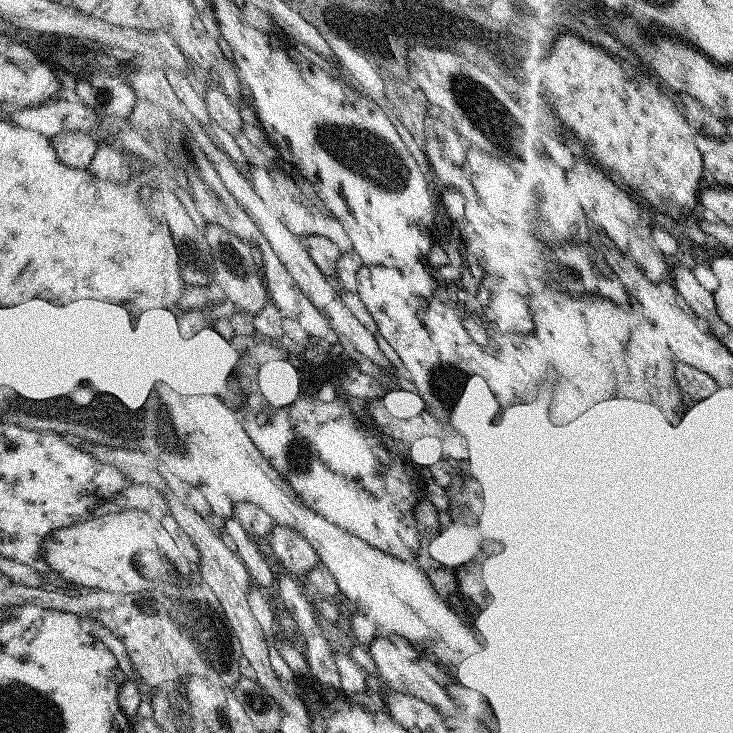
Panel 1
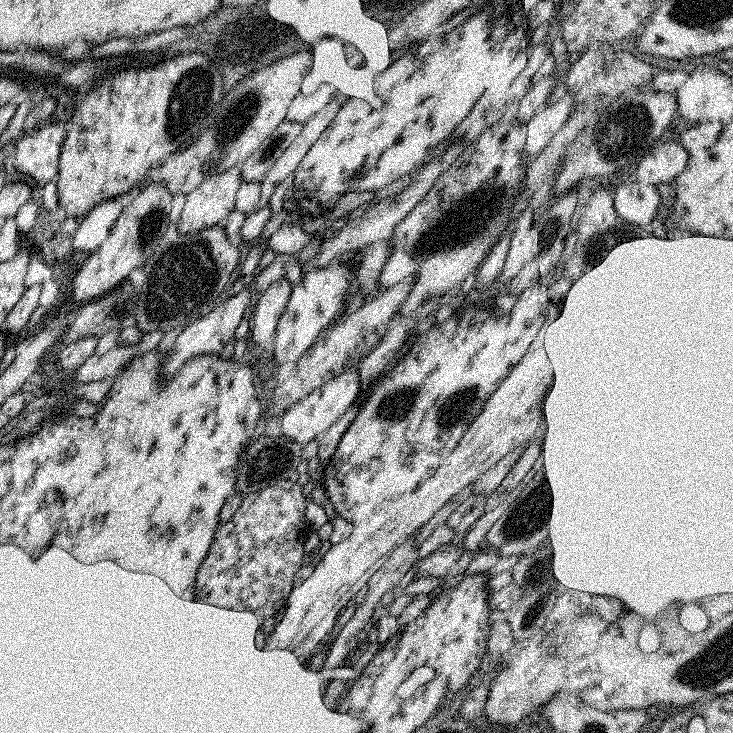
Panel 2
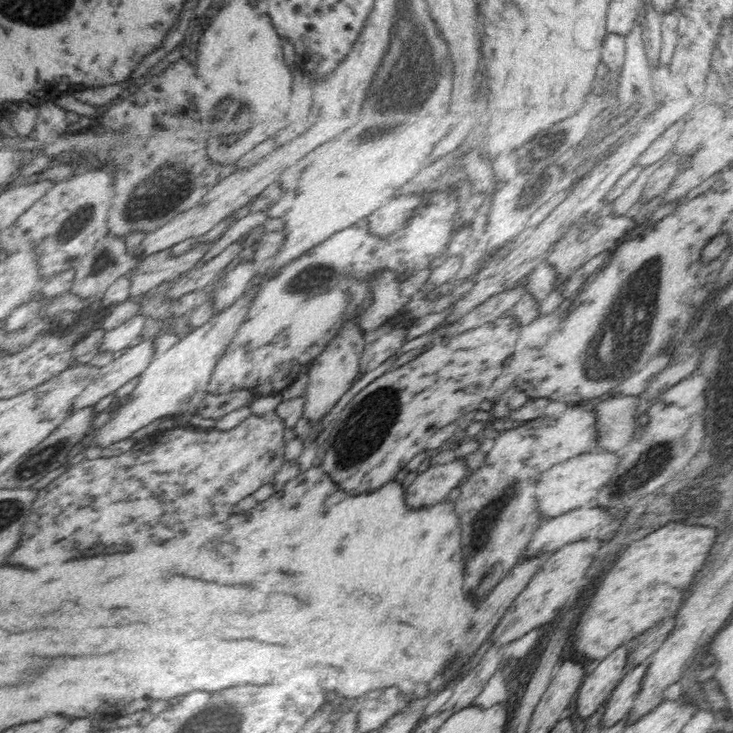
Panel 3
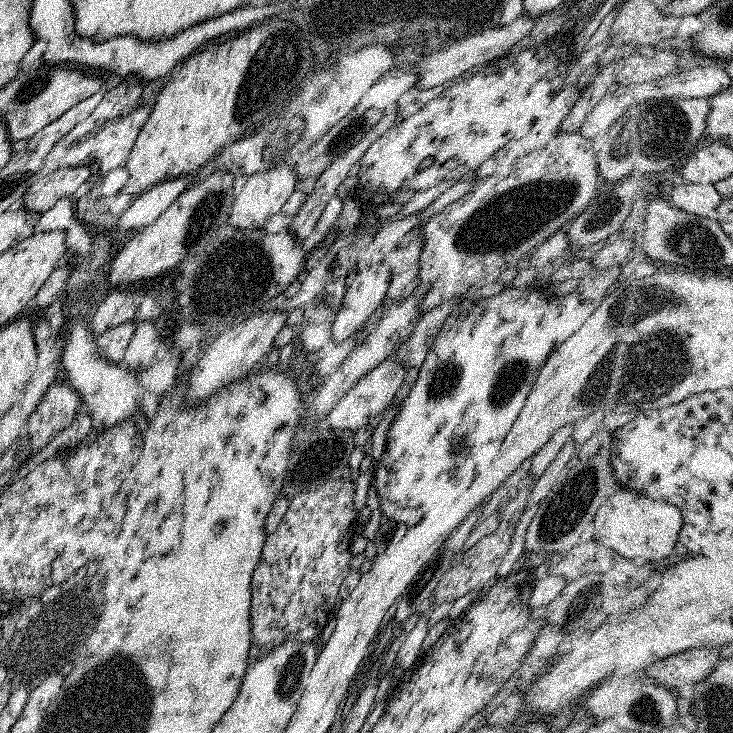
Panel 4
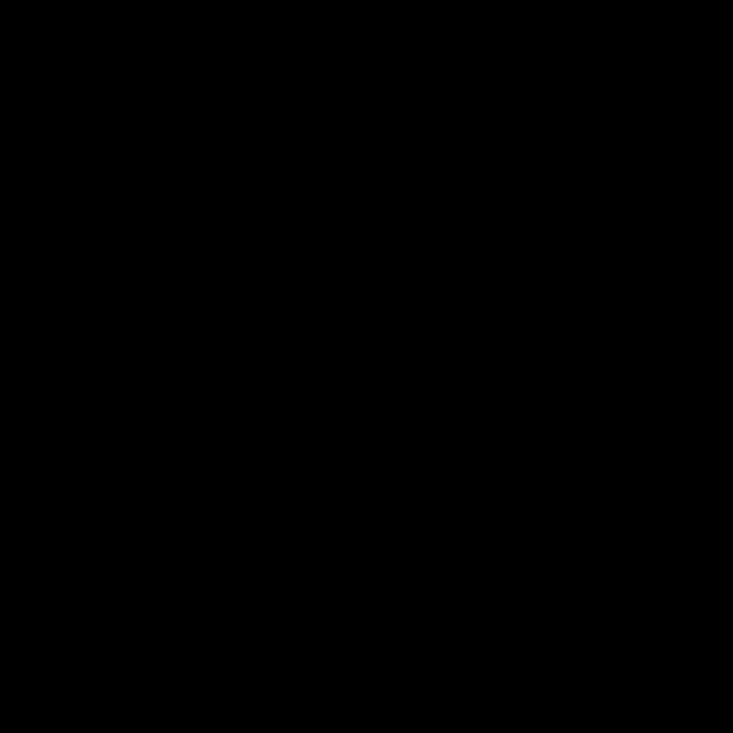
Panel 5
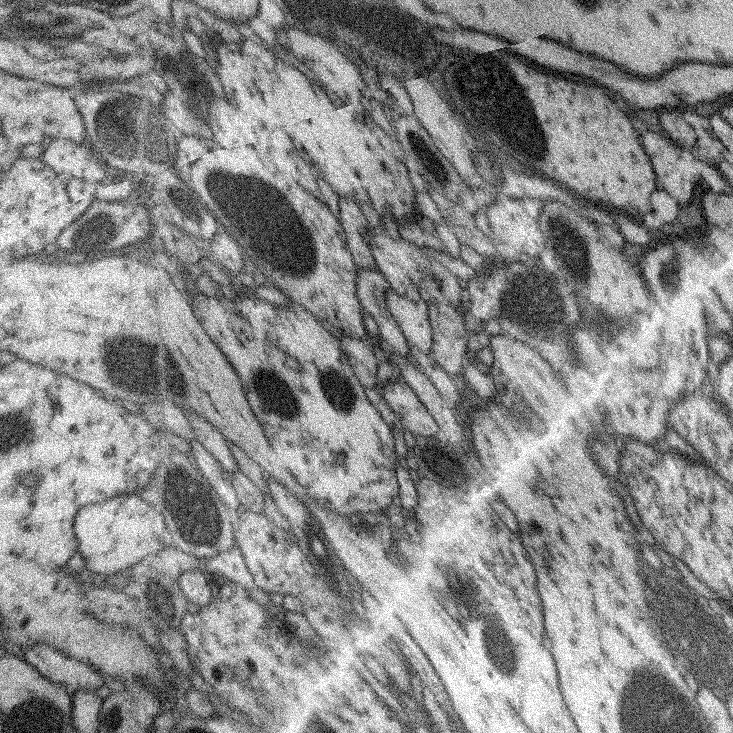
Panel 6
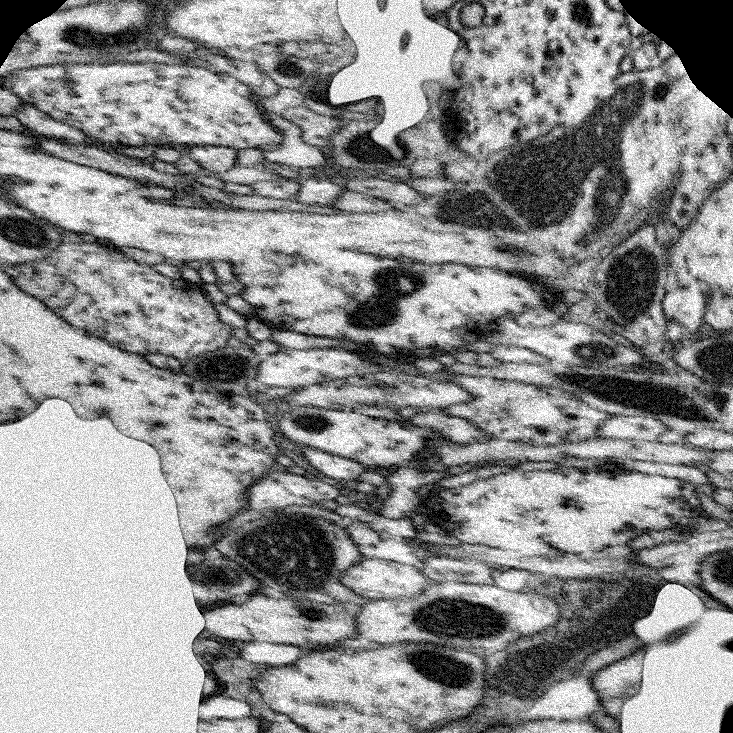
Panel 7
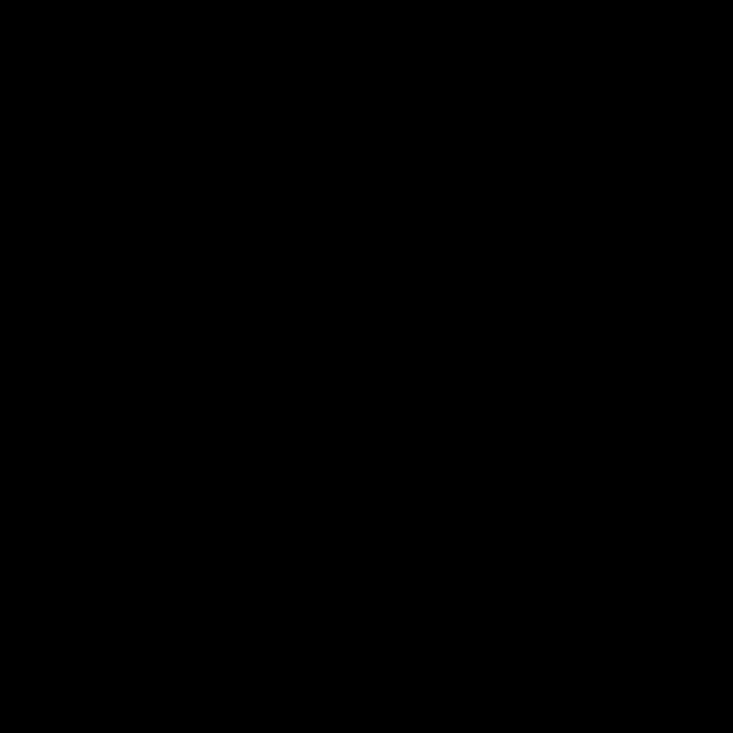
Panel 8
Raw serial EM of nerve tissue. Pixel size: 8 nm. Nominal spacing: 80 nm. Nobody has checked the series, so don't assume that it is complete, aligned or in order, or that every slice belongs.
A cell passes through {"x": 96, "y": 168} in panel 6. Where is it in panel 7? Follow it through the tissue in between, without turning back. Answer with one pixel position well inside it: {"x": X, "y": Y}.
{"x": 721, "y": 314}

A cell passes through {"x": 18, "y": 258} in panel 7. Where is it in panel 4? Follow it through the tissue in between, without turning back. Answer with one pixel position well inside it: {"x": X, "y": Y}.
{"x": 271, "y": 690}

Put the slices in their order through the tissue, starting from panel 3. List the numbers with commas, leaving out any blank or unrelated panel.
3, 1, 7, 2, 4, 6

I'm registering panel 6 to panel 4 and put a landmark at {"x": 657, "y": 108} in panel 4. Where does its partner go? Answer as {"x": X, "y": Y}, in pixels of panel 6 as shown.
{"x": 120, "y": 102}

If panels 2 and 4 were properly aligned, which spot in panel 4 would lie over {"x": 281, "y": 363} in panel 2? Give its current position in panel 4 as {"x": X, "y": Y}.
{"x": 330, "y": 358}

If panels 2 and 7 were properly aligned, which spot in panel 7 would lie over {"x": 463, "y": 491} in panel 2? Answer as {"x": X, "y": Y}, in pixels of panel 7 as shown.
{"x": 352, "y": 212}

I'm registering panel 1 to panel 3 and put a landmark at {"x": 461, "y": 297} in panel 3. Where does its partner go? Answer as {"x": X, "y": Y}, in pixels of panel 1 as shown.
{"x": 334, "y": 322}

